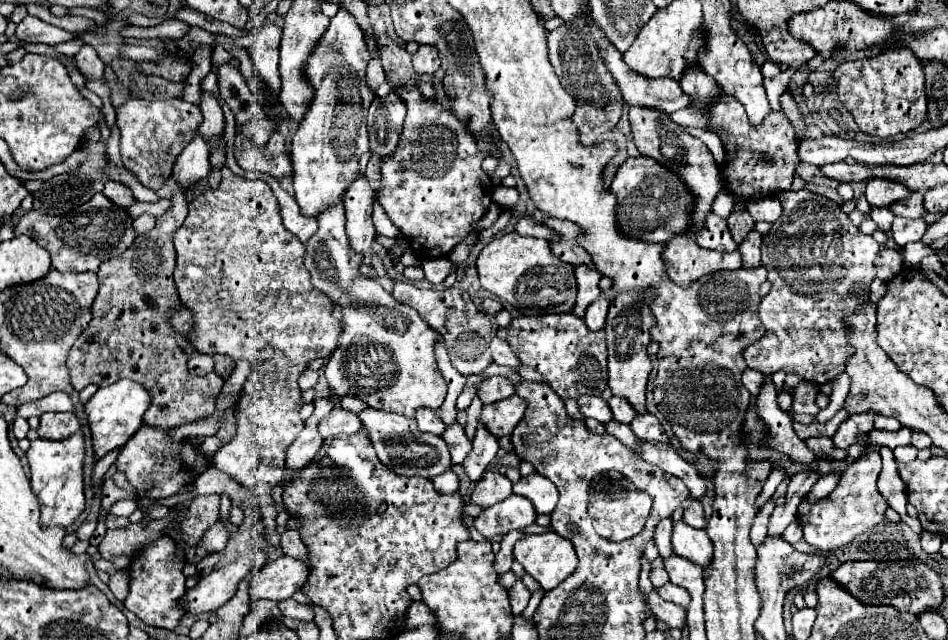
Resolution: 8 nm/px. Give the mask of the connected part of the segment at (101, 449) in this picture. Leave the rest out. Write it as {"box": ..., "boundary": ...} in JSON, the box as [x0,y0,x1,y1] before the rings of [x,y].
{"box":[85,378,151,458],"boundary":[[[121,378],[117,384],[109,384],[105,388],[99,388],[93,398],[85,404],[85,412],[89,418],[89,428],[93,436],[93,448],[95,456],[101,458],[113,448],[121,448],[143,424],[143,414],[149,408],[151,394],[145,390],[145,386],[139,386],[133,380]]]}

